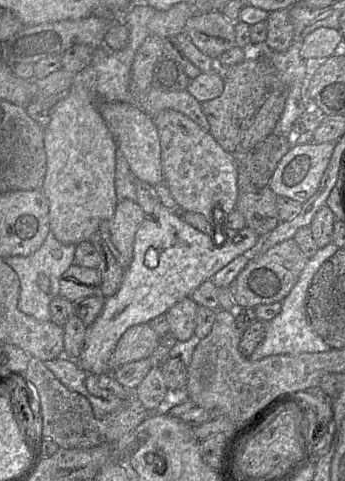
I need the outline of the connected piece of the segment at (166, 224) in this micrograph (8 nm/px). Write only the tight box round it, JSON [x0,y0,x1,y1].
[76,203,260,375]

